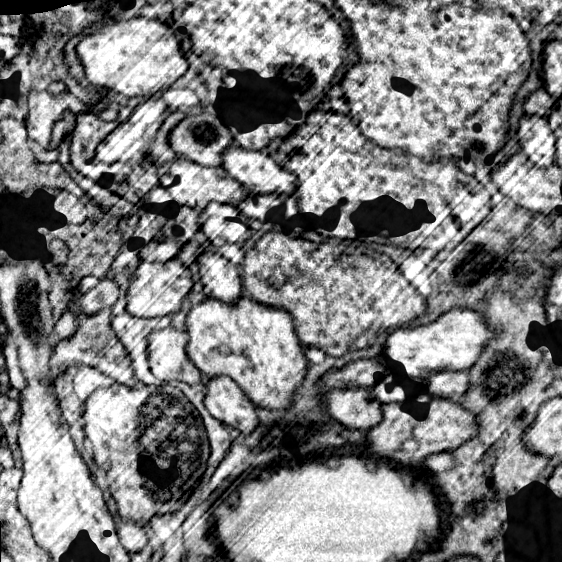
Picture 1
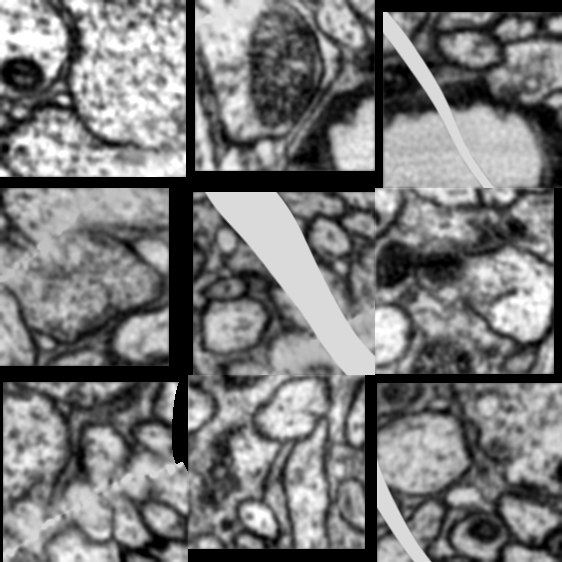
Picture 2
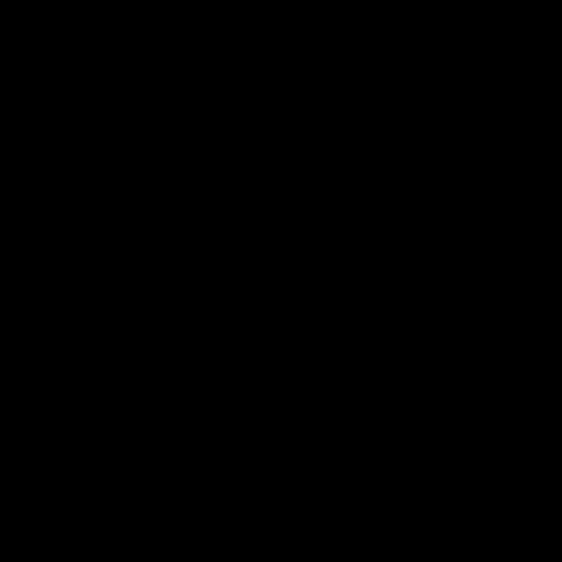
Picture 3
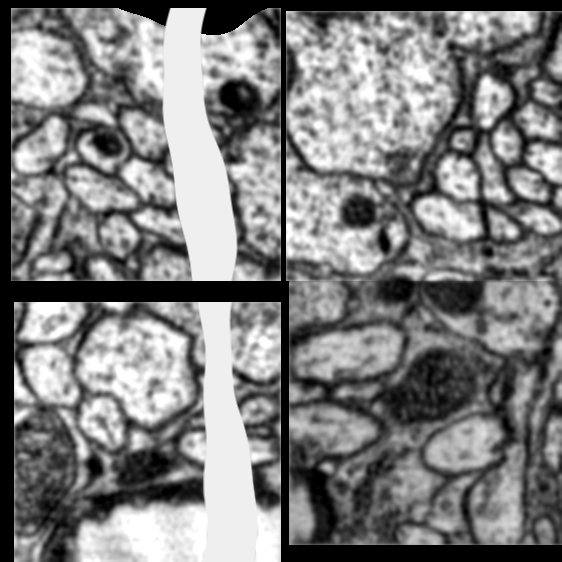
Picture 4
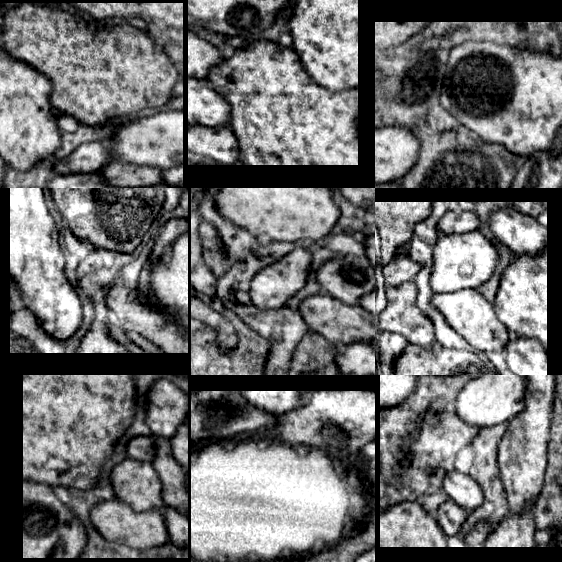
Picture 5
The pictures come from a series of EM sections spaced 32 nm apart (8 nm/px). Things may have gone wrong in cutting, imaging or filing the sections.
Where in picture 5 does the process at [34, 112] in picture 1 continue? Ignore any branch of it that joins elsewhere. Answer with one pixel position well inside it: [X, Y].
[201, 278]

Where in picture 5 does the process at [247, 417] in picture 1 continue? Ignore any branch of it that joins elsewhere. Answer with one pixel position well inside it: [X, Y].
[526, 358]

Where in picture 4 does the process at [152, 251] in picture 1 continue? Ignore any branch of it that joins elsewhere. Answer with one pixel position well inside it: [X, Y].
[53, 262]

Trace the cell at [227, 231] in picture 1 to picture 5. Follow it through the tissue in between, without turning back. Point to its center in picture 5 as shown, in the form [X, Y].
[360, 364]

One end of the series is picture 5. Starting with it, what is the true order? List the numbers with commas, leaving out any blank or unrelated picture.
5, 4, 2, 1

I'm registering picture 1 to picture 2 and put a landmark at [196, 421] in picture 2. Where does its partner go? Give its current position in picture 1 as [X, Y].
[454, 439]

